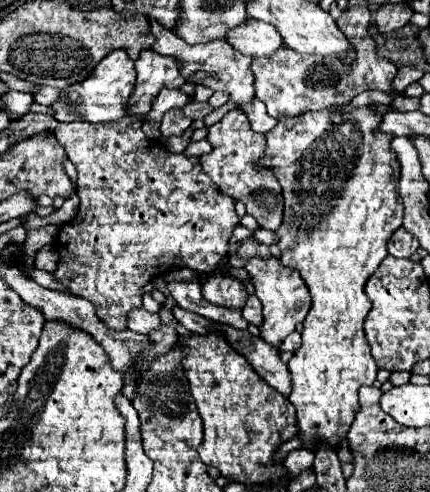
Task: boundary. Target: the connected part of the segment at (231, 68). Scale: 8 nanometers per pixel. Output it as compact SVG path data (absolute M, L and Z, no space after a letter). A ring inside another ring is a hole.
M147 16L147 18L151 24L151 32L157 38L153 44L153 50L163 56L171 56L171 58L179 60L179 72L187 82L203 84L203 86L209 86L211 90L225 90L225 92L229 92L231 100L237 104L245 104L245 100L251 100L255 96L253 76L249 72L251 56L243 56L239 52L233 52L233 48L229 48L229 44L225 44L225 40L213 40L213 42L205 42L205 44L187 44L173 30L163 28L155 18L151 18L151 16ZM197 72L205 72L207 76L197 78L195 76Z

